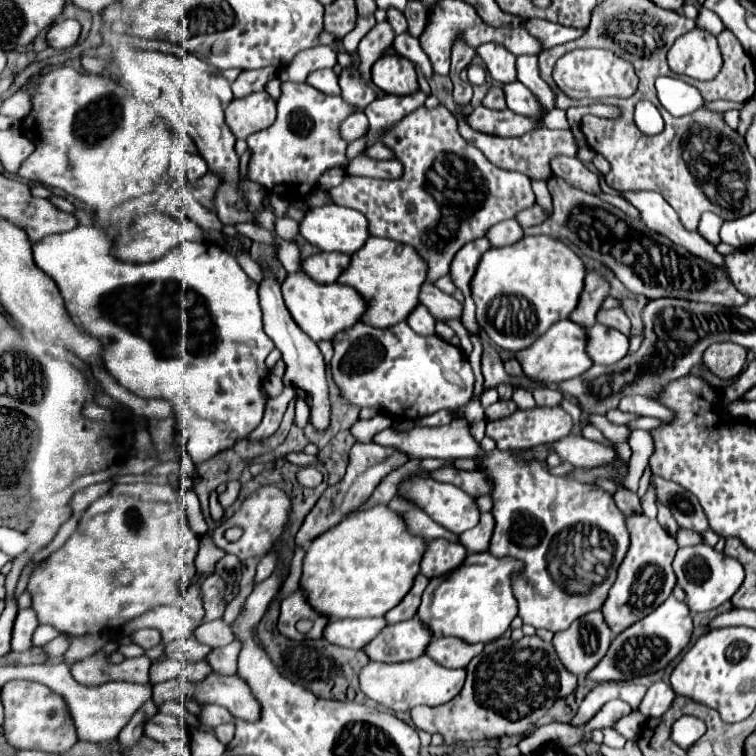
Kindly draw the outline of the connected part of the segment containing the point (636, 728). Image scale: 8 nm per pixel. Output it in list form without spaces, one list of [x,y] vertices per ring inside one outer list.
[[[631,712],[629,716],[623,716],[615,728],[627,738],[627,740],[637,740],[637,736],[641,734],[641,728],[645,724],[645,716],[641,712]]]

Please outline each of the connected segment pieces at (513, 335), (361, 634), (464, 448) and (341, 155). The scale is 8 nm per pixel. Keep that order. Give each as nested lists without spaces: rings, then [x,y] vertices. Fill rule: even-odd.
[[[525,236],[511,246],[489,248],[471,280],[477,324],[495,346],[519,352],[545,334],[551,324],[565,320],[573,312],[583,290],[583,278],[585,266],[581,258],[567,244],[549,236]]]
[[[345,618],[345,620],[331,620],[325,626],[323,638],[329,644],[337,644],[343,648],[359,650],[369,640],[373,640],[381,628],[385,626],[385,618]]]
[[[457,416],[447,426],[413,426],[405,432],[397,432],[395,428],[385,428],[377,432],[373,438],[375,444],[393,446],[409,458],[475,458],[477,470],[481,470],[493,484],[491,500],[493,500],[493,518],[495,528],[489,544],[489,552],[497,558],[509,556],[523,562],[523,572],[513,574],[513,594],[519,602],[519,616],[525,624],[535,628],[547,628],[551,632],[559,632],[569,628],[569,624],[583,616],[585,612],[599,610],[607,598],[609,588],[617,576],[617,564],[621,564],[627,548],[629,548],[629,532],[625,528],[625,516],[615,506],[613,496],[595,484],[583,484],[571,478],[557,478],[549,474],[547,462],[543,460],[525,460],[525,450],[491,450],[483,452],[479,442],[471,436],[469,420],[465,416]]]
[[[283,82],[281,84],[281,96],[277,98],[277,120],[273,122],[271,128],[261,130],[247,140],[249,150],[251,150],[251,160],[247,166],[247,178],[261,184],[271,194],[287,198],[289,202],[297,200],[297,196],[307,196],[315,188],[317,178],[327,168],[347,164],[347,158],[345,158],[347,142],[339,136],[339,124],[351,112],[353,112],[353,106],[345,104],[341,100],[341,96],[327,96],[309,84]]]

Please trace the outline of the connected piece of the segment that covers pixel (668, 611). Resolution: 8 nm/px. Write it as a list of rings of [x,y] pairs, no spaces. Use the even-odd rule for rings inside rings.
[[[669,596],[657,610],[653,610],[649,616],[641,618],[637,624],[629,626],[625,632],[617,634],[611,640],[611,646],[603,660],[585,676],[585,680],[591,682],[621,682],[621,680],[633,680],[637,676],[645,676],[651,672],[661,670],[667,666],[691,640],[693,624],[691,614],[685,602],[675,600]]]

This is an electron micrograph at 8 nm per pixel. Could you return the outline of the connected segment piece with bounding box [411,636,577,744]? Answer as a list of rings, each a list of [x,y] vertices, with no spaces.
[[[501,636],[487,642],[483,652],[477,654],[465,670],[465,686],[453,700],[435,708],[417,706],[411,710],[415,728],[429,734],[443,734],[445,744],[459,740],[487,740],[505,734],[531,736],[537,720],[559,698],[565,698],[577,690],[577,676],[561,664],[553,644],[543,642],[539,636],[523,636],[519,642]]]

